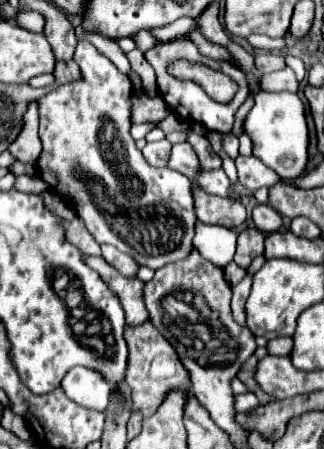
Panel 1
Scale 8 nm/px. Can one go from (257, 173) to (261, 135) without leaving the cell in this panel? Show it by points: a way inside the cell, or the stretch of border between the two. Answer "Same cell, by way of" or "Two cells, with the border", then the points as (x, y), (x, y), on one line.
Two cells, with the border (252, 155), (283, 178)

